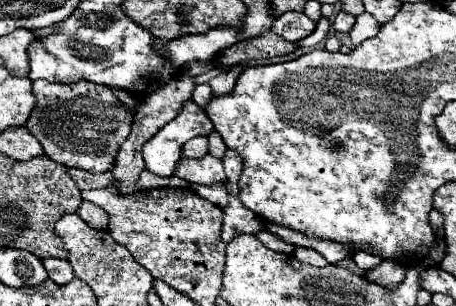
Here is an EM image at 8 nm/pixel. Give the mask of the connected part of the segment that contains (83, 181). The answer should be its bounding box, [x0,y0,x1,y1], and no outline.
[69,168,113,190]

